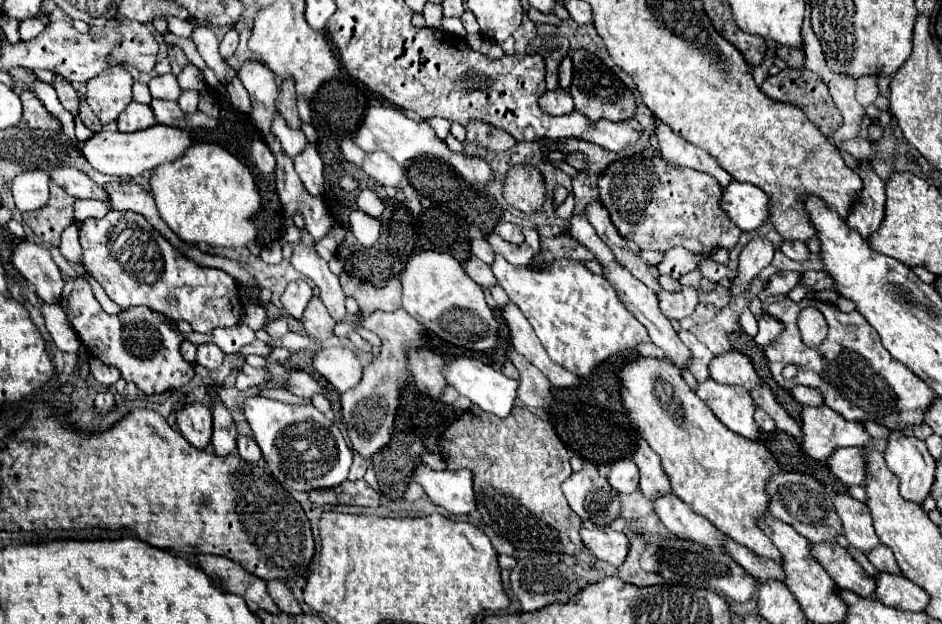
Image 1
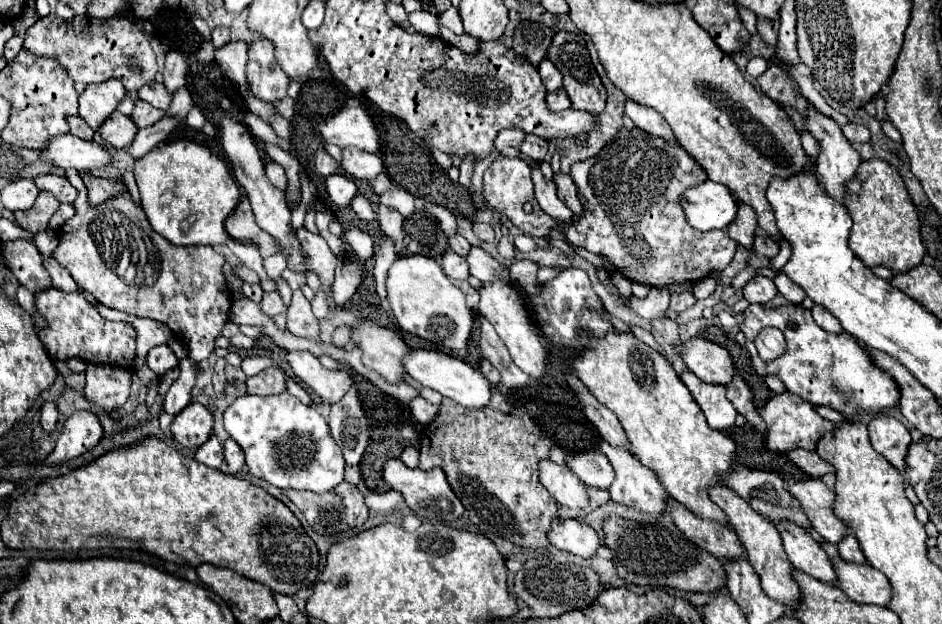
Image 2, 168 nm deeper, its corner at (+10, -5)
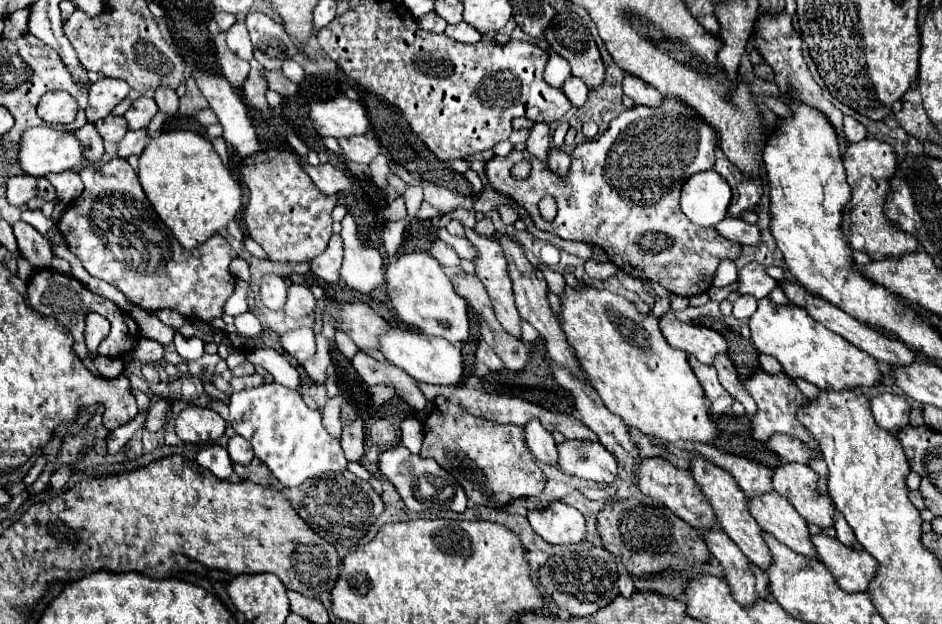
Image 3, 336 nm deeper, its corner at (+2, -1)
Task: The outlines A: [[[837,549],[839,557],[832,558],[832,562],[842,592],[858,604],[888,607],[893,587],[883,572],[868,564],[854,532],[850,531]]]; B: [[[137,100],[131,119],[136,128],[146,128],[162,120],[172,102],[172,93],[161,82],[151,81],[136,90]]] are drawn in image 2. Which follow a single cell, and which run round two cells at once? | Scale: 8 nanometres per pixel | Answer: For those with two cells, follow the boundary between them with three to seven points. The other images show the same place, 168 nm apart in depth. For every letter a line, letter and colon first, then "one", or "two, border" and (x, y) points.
A: two, border (839, 557), (846, 561), (867, 564)
B: two, border (139, 99), (152, 105), (165, 111)

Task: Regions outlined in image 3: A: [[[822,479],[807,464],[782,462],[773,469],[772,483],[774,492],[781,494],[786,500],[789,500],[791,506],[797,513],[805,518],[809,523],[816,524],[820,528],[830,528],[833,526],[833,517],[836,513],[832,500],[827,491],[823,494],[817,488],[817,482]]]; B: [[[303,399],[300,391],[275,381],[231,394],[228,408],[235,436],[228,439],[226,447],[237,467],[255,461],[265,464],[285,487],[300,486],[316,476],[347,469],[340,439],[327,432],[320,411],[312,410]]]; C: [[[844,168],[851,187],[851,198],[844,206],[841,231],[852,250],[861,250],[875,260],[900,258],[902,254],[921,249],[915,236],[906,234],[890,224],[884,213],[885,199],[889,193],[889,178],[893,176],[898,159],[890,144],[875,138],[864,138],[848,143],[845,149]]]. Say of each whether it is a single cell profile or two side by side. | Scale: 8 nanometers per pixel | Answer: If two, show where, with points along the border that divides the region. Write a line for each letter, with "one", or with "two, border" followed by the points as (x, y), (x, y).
A: one
B: two, border (235, 433), (249, 443), (255, 460)
C: one

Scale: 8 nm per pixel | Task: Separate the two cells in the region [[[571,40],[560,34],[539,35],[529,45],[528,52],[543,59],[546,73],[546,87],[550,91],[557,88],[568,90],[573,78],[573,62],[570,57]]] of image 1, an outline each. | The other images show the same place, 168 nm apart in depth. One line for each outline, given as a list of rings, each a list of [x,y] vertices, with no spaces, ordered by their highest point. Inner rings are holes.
[[[560,34],[539,35],[533,39],[533,43],[529,45],[528,52],[537,54],[543,59],[546,73],[546,87],[550,91],[559,88],[558,70],[561,60],[568,56],[571,52],[571,40],[562,37]]]
[[[570,55],[561,60],[558,70],[558,85],[563,90],[568,90],[573,78],[573,62]]]

